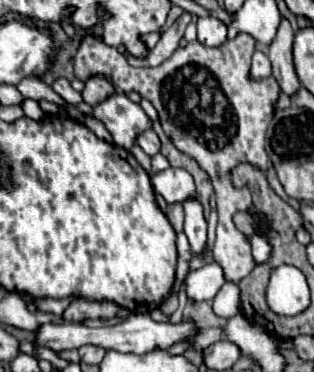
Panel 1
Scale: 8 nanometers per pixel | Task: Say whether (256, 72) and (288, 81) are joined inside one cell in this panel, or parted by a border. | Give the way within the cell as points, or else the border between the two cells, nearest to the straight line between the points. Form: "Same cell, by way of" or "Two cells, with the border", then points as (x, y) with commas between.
Two cells, with the border (265, 49), (267, 56), (269, 57), (269, 60), (272, 64), (272, 75)

